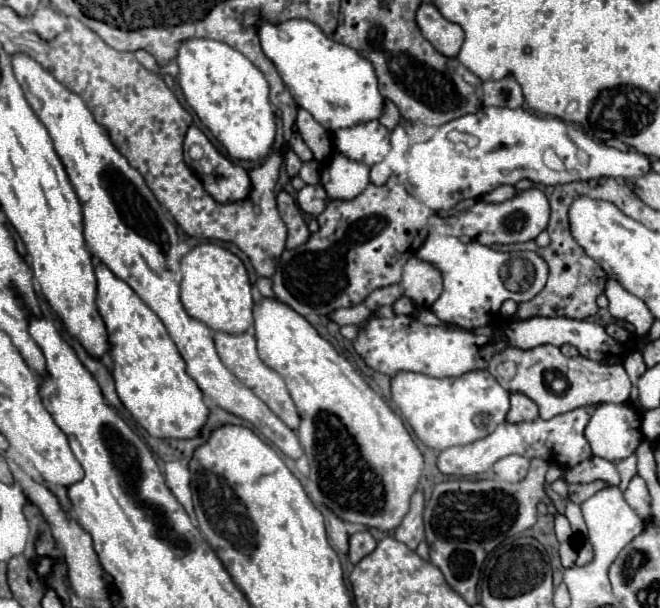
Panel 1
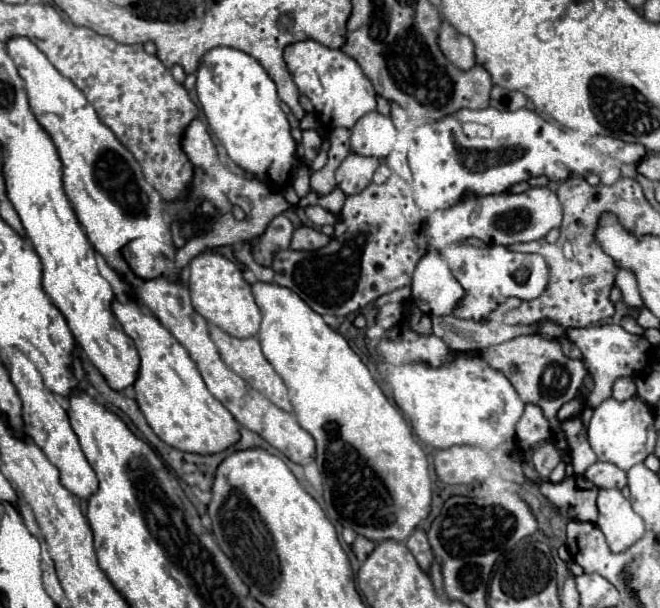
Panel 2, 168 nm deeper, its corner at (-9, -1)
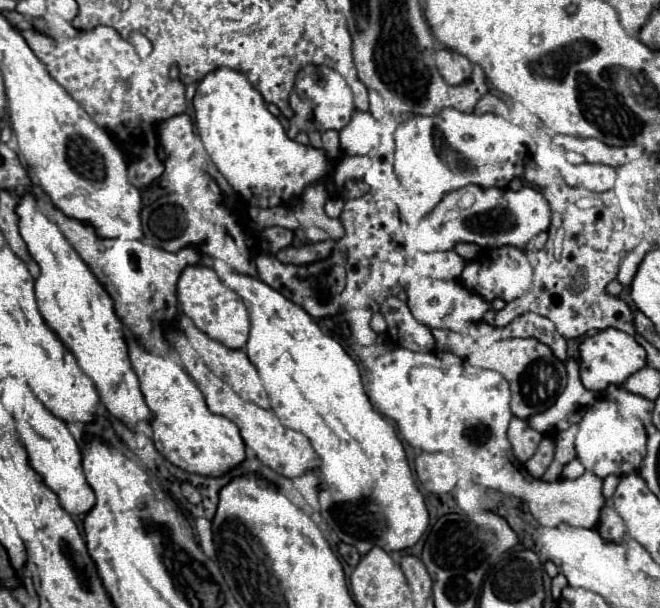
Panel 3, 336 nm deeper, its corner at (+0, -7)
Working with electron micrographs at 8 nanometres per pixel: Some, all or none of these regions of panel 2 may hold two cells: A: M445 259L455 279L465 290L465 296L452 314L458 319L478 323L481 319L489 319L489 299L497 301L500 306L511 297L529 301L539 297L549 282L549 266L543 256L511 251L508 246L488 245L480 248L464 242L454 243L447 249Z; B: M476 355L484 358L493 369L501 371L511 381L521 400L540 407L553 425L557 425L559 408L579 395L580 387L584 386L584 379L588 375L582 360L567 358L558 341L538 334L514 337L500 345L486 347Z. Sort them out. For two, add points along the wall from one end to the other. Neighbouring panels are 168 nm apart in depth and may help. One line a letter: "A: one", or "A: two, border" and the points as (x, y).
A: one
B: one

